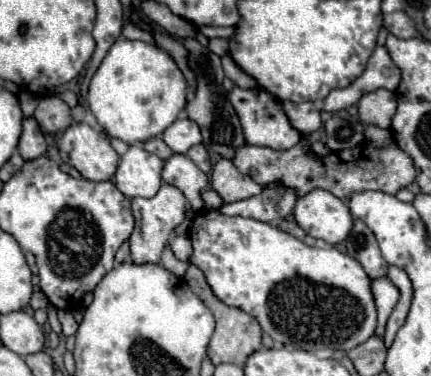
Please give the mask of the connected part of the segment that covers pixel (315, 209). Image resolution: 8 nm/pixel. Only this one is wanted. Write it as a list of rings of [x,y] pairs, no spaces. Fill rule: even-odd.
[[[321,188],[299,196],[293,216],[309,236],[329,244],[343,242],[353,228],[353,218],[345,202]]]

